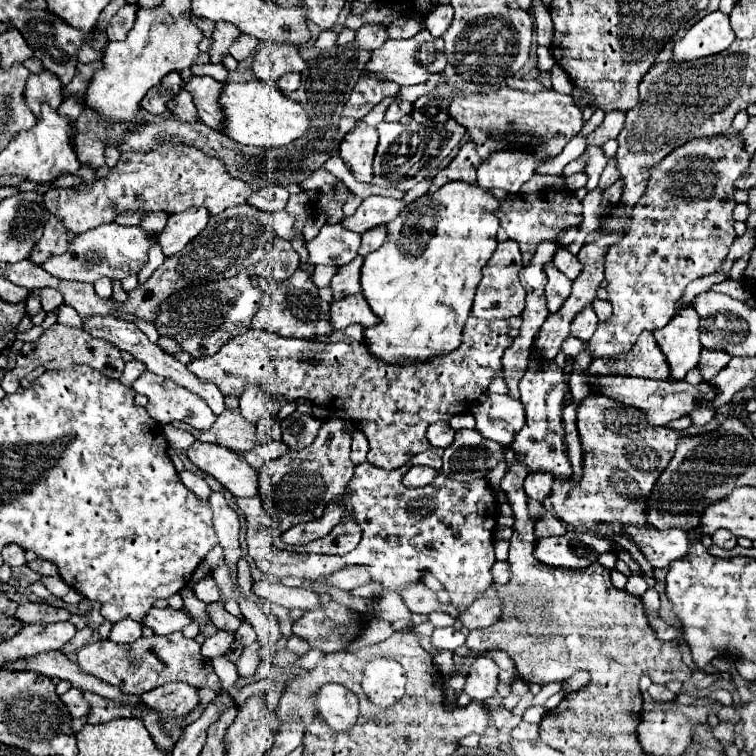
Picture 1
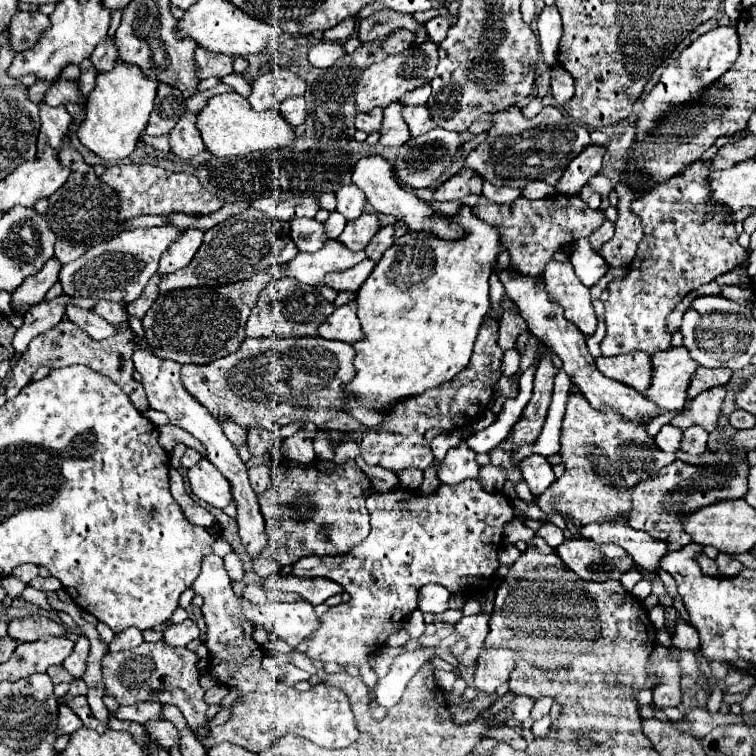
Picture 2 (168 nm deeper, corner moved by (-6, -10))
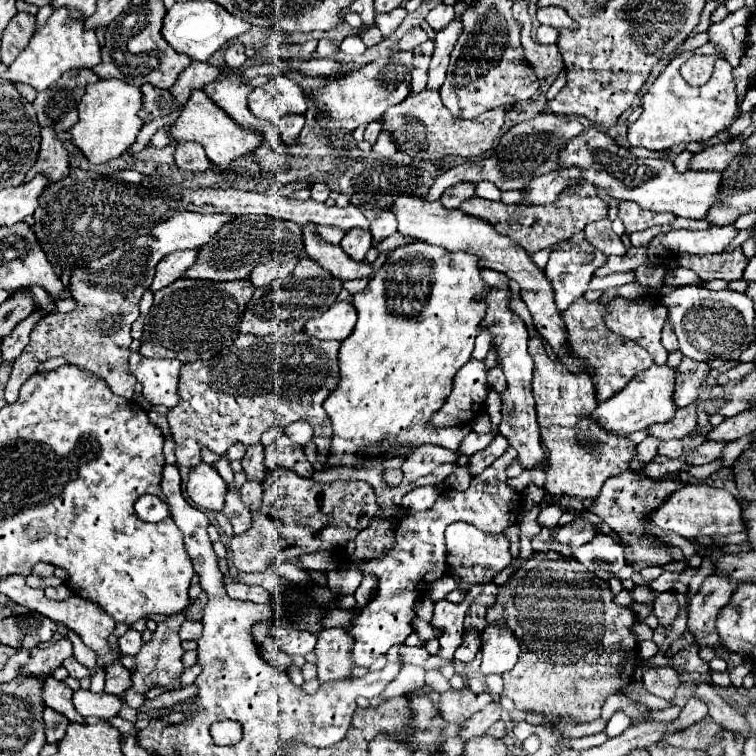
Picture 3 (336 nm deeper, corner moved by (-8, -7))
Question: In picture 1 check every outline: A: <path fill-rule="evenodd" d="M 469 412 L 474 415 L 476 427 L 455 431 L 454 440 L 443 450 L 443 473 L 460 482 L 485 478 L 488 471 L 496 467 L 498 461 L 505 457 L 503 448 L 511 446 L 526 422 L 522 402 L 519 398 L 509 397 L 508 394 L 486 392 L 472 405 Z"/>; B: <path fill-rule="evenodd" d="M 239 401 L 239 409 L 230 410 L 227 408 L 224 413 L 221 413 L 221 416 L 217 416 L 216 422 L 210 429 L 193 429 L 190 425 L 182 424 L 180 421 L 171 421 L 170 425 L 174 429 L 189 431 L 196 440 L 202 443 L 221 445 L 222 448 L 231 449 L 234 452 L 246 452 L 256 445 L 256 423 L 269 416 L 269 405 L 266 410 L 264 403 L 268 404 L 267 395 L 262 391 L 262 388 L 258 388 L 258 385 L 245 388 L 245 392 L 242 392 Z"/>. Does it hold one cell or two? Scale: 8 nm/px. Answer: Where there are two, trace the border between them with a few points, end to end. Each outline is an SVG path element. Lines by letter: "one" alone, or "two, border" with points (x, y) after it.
A: two, border (474, 429), (487, 439), (493, 440), (503, 447)
B: two, border (239, 409), (238, 412), (248, 423), (255, 424)

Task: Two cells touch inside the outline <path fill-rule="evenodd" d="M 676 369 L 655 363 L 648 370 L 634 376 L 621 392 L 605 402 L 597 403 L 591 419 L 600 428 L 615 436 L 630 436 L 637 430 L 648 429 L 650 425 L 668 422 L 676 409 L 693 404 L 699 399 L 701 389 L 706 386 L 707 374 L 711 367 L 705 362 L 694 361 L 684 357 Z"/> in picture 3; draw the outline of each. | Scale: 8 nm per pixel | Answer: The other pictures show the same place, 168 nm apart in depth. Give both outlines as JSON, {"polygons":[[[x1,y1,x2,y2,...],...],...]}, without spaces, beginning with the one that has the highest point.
{"polygons":[[[684,357,675,369,675,383,672,399,677,409,693,404,699,399,701,389,706,386,711,367,705,362]],[[655,363,648,370,634,376,621,392,605,402,597,403,592,411,591,419,600,428,615,436,630,436,637,430,648,429,650,425,668,422,676,413,676,405,672,399,675,383,675,369,667,365,657,366]]]}

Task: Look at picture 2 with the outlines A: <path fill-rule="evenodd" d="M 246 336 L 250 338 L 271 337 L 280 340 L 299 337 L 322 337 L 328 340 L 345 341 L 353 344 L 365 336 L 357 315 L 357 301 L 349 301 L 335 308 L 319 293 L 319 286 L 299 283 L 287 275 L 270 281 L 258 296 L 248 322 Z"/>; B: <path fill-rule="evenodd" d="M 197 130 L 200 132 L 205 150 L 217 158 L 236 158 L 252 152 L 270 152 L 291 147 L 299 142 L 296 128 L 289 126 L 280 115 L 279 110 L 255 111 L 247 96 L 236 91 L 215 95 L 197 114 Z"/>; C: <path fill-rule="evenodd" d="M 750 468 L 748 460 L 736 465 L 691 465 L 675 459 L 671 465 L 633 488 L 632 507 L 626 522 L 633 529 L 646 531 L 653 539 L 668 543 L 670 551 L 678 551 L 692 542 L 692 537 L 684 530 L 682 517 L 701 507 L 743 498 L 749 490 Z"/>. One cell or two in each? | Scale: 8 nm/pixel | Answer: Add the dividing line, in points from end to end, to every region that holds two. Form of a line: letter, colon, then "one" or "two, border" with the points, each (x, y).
A: two, border (335, 308), (319, 325), (319, 335)
B: one
C: one

